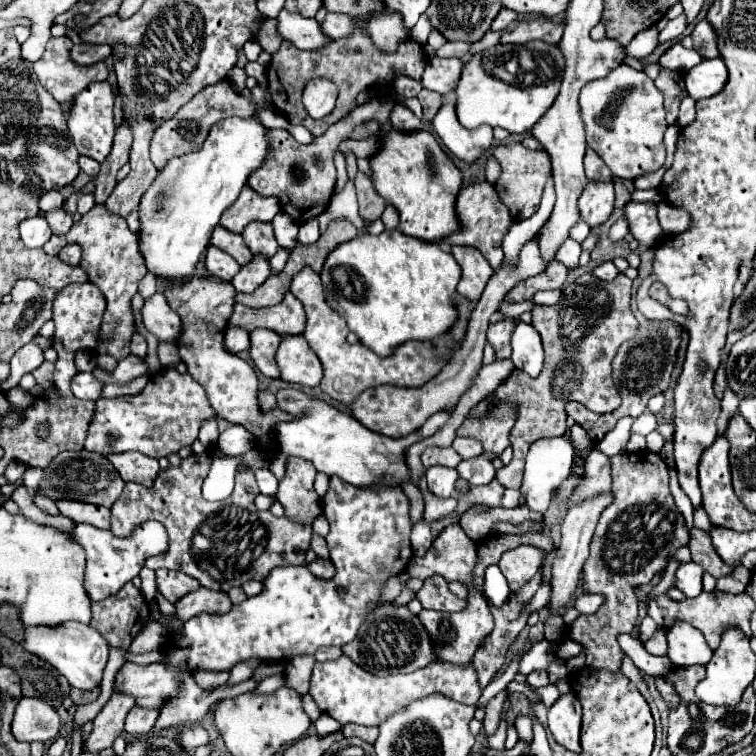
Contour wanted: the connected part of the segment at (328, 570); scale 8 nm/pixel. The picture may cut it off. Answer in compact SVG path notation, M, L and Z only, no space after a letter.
M318 558L316 562L312 562L312 564L308 566L308 570L310 570L316 578L322 578L322 580L330 580L330 578L334 576L334 566L332 566L332 562L330 562L330 560L322 560L322 558Z

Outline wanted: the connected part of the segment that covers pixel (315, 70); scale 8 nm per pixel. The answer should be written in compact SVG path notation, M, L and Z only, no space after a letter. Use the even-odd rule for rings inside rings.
M356 28L354 34L350 34L350 38L330 40L326 46L322 46L322 50L298 50L292 44L282 42L280 50L272 56L272 62L266 68L266 76L276 110L284 110L290 124L300 124L308 130L314 130L314 136L320 136L326 132L332 120L340 120L340 110L350 110L356 106L356 96L364 88L382 88L384 92L388 92L392 88L394 78L410 76L414 80L420 80L424 68L426 68L426 56L424 56L424 48L418 42L406 40L402 42L402 46L398 46L396 54L386 54L378 50L374 42L370 42L364 30ZM316 76L328 76L340 88L336 108L322 120L314 120L306 114L300 96L304 84Z

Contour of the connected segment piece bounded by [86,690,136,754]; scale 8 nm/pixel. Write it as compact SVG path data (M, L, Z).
M114 690L110 700L104 704L104 708L94 720L94 730L86 742L86 748L94 754L110 748L114 738L118 738L124 730L124 718L130 708L134 708L134 704L134 698L130 698L128 694L118 694L118 690Z

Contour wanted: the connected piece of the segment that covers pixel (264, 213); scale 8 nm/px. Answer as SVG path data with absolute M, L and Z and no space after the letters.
M250 186L242 188L238 202L234 202L224 214L220 226L242 234L250 222L272 222L274 216L280 212L280 204L276 198L262 198L250 190Z

